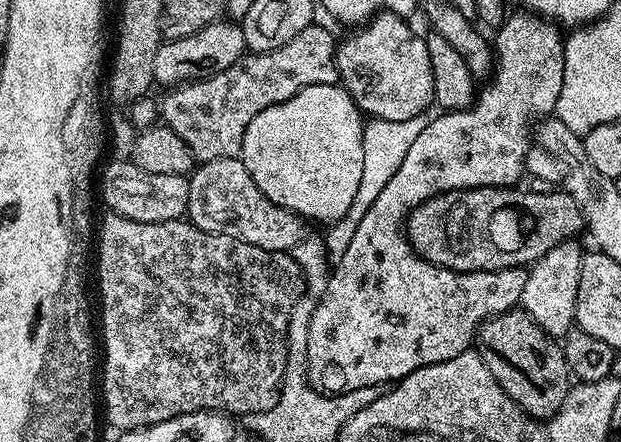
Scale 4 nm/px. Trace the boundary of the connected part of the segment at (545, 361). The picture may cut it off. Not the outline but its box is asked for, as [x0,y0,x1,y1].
[475,308,571,421]

